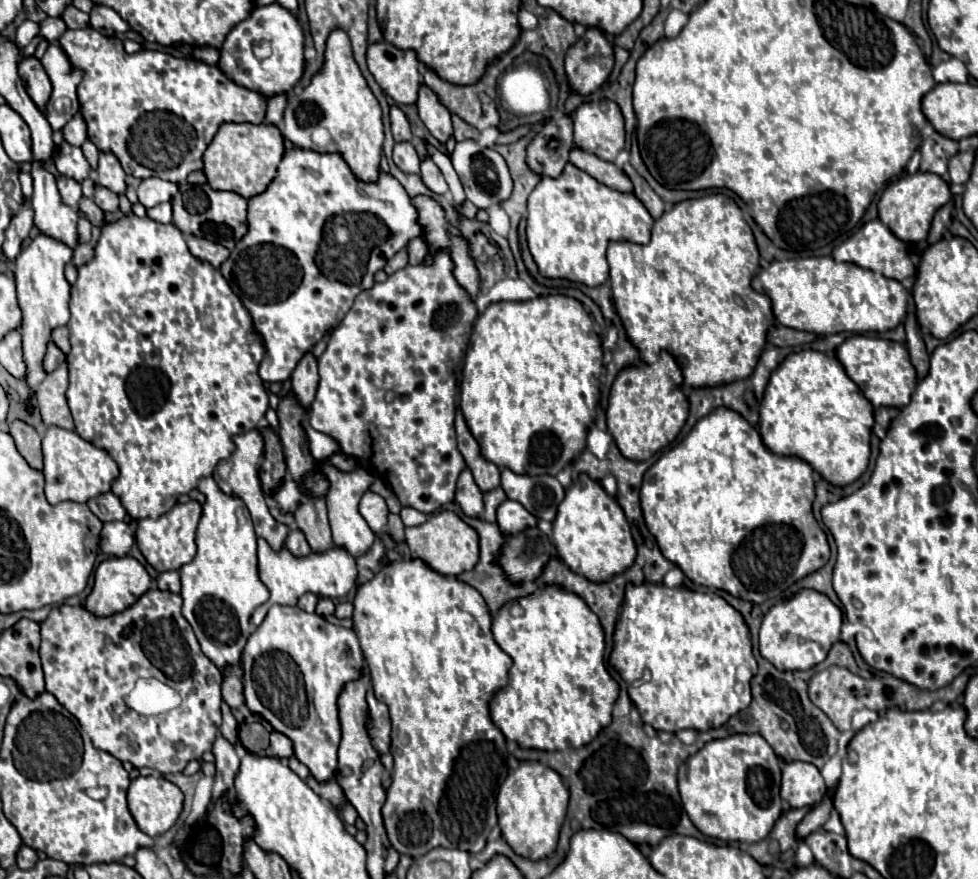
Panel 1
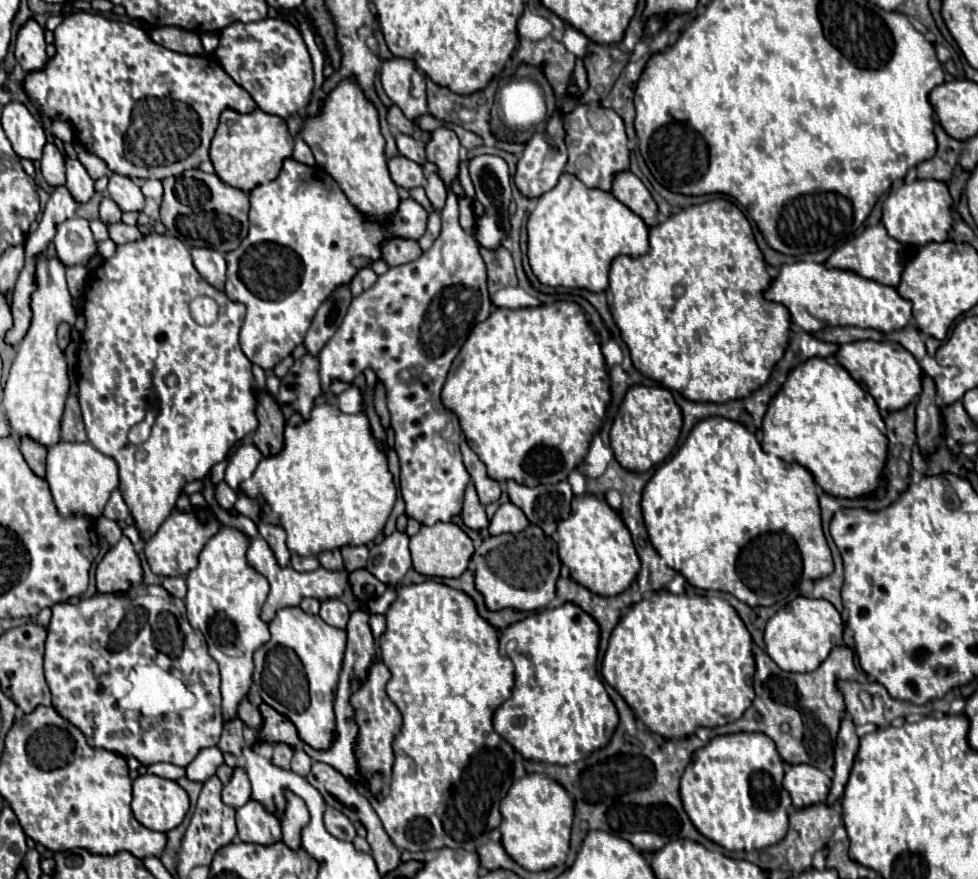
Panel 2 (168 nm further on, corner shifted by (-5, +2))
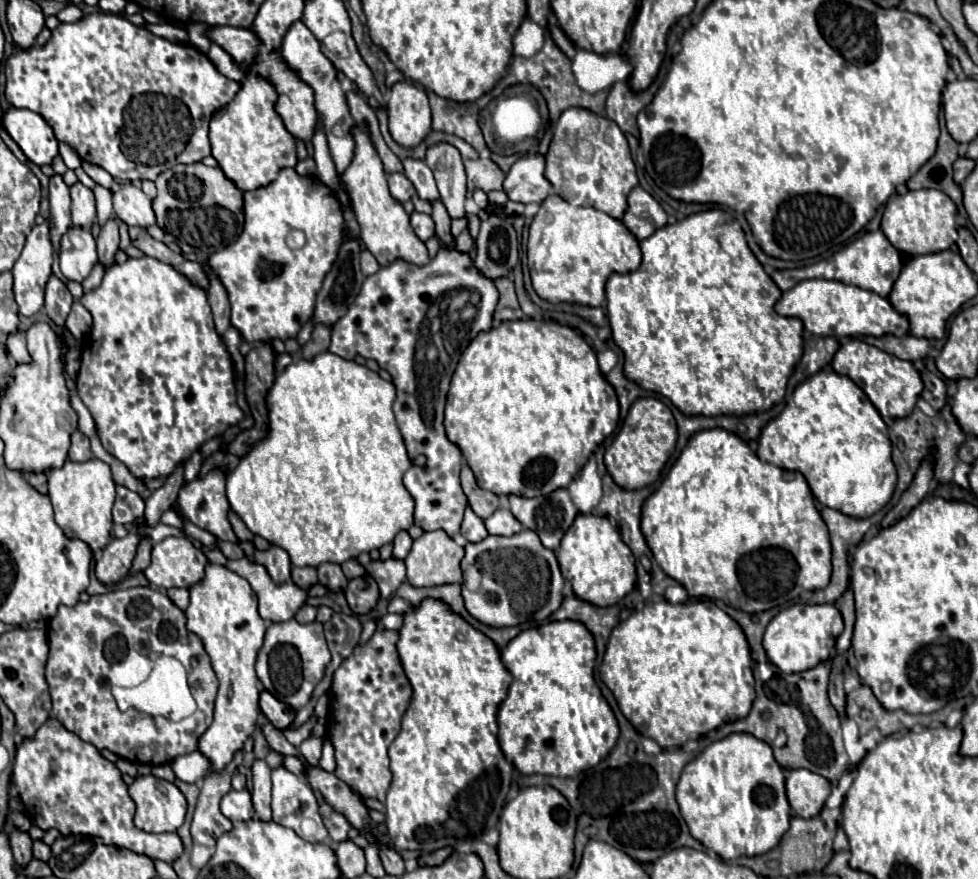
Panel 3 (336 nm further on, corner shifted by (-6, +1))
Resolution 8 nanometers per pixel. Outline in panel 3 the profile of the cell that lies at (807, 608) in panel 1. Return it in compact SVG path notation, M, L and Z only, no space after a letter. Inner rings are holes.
M796 603L788 609L780 611L766 627L764 633L764 649L768 653L768 659L784 673L802 673L816 663L828 661L832 655L832 649L836 647L836 639L842 633L844 623L840 611L830 605L808 605L808 603Z

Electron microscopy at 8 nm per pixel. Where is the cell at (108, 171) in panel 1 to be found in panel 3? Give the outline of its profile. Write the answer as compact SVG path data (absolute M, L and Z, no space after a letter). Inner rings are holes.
M132 183L116 185L112 189L114 197L114 213L126 223L126 225L142 225L148 227L156 223L152 201L144 195L142 189L134 187Z

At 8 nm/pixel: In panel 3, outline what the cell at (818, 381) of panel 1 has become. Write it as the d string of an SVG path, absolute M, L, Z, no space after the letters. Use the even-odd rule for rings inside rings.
M818 371L794 389L792 399L786 403L782 413L762 429L758 457L784 469L800 471L820 505L840 509L852 517L870 517L890 501L896 485L896 467L890 457L892 445L880 425L884 425L880 413L852 379L836 375L836 371Z

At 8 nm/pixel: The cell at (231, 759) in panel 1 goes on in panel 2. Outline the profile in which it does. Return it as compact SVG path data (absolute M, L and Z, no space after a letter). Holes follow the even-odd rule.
M235 768L235 774L227 786L223 786L223 802L231 808L241 808L251 798L251 784L247 782L247 772Z

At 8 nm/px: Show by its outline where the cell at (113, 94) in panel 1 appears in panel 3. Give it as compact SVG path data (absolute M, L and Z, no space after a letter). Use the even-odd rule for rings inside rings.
M104 11L84 15L76 23L60 23L46 47L16 51L6 61L6 83L4 95L10 105L42 115L56 139L72 145L84 161L128 181L154 181L176 163L198 163L208 157L210 117L240 91L240 83L224 77L194 45L170 43Z

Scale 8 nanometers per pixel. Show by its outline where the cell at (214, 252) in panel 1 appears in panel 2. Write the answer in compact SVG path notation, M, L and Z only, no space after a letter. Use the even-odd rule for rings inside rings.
M191 248L193 266L201 274L205 282L215 286L217 290L225 290L225 272L227 264L223 254L211 250L211 248Z

